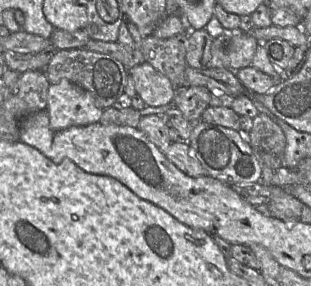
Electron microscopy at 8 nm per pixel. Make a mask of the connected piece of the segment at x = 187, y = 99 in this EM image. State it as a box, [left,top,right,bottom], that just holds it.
[174,86,211,123]

